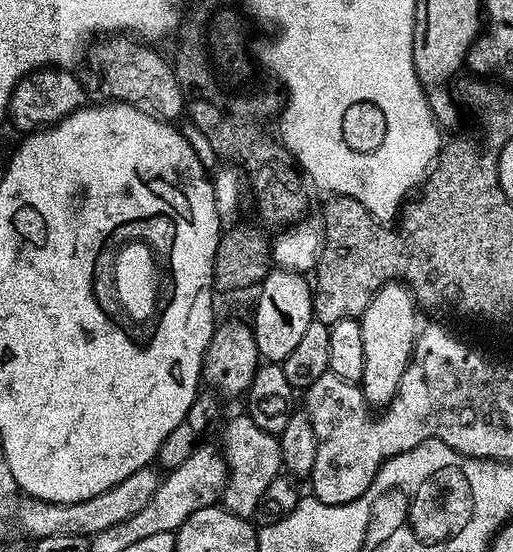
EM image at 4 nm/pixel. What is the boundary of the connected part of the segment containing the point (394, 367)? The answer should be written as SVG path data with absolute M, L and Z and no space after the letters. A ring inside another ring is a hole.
M389 282L372 295L372 301L366 306L364 315L359 317L366 367L362 370L362 378L358 383L364 392L365 402L373 409L387 408L388 403L398 394L402 374L406 374L408 363L412 361L412 350L416 346L416 308L418 309L418 301L407 284Z

